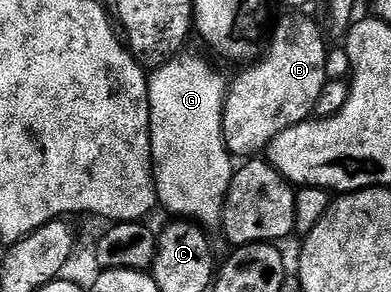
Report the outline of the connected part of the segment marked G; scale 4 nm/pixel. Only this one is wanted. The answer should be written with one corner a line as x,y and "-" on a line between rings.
178,55
165,65
156,66
149,79
149,138
153,156
153,179
157,183
157,200
160,208
170,209
177,219
188,219
198,226
216,226
225,207
225,196
235,172
231,154
225,147
223,111
227,81
215,73
199,57

